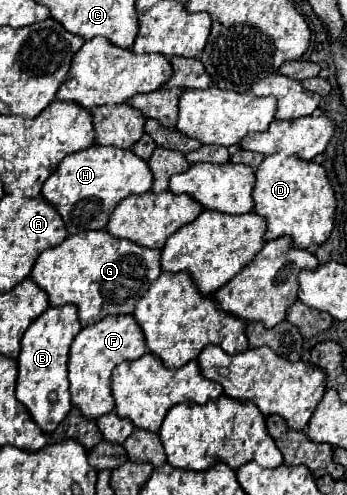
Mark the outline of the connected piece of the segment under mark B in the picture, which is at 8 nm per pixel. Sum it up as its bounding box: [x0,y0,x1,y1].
[16,306,80,432]

